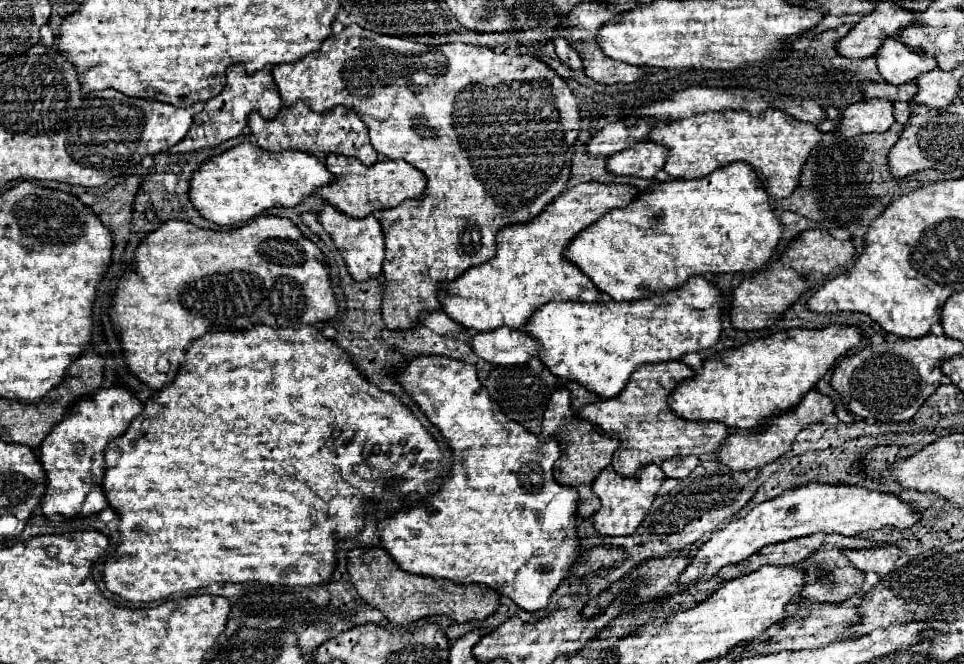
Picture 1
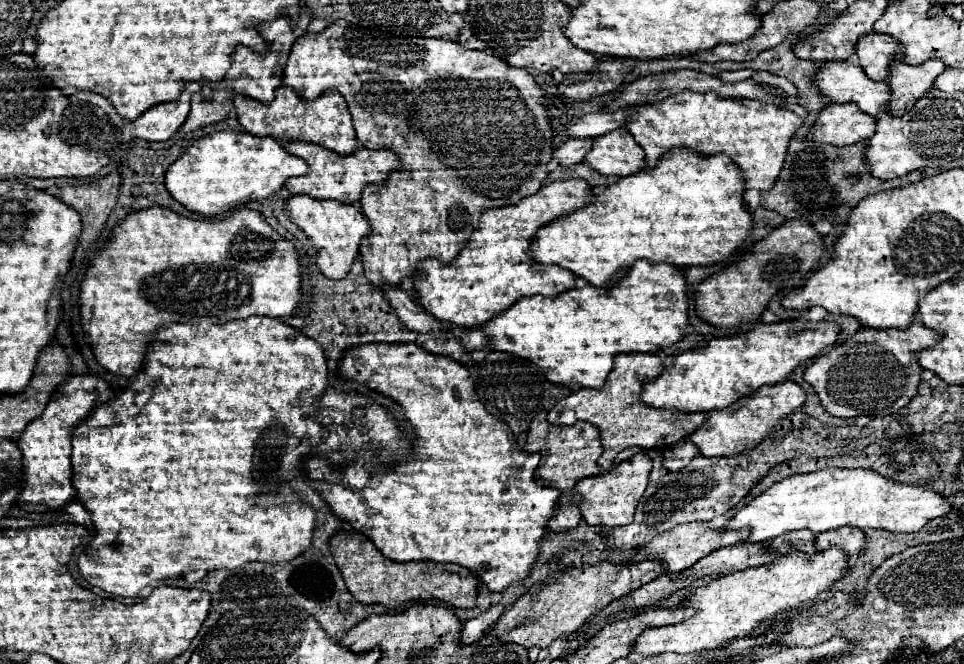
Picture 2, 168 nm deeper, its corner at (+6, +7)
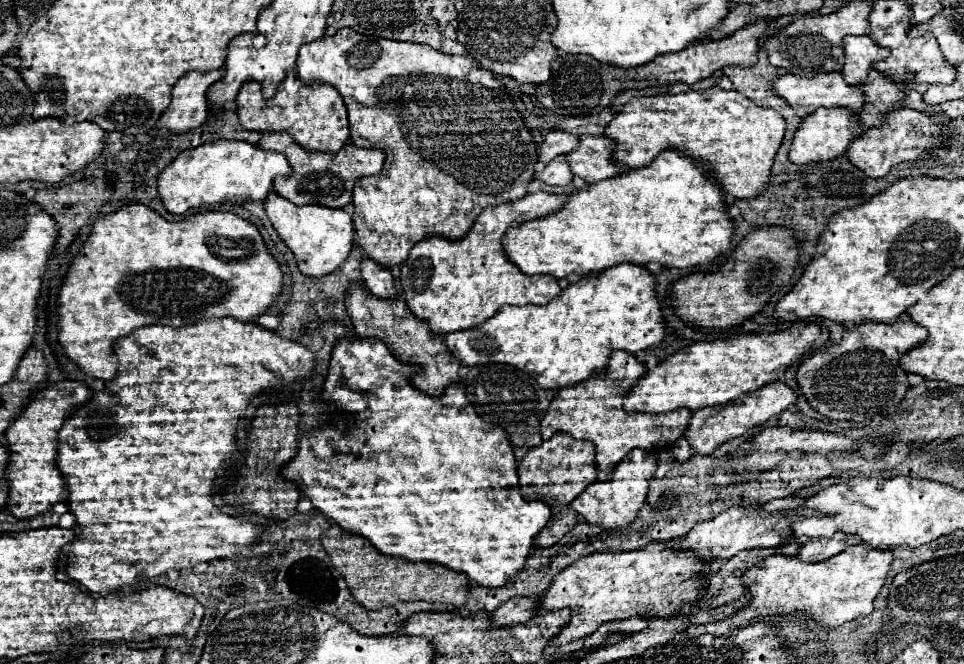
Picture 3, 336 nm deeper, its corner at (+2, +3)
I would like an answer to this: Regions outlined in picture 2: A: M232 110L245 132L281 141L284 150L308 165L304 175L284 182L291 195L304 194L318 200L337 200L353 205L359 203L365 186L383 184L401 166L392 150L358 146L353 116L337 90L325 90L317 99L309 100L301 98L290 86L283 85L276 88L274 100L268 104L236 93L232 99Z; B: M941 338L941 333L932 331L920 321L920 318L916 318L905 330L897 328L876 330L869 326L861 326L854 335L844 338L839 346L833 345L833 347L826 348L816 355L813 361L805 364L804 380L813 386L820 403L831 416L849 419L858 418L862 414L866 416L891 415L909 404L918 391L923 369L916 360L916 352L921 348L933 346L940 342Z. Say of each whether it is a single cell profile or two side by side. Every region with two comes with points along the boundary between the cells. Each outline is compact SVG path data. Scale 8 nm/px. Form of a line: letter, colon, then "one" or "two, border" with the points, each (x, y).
A: two, border (283, 143), (286, 140), (310, 141), (343, 154), (354, 151), (358, 146)
B: one

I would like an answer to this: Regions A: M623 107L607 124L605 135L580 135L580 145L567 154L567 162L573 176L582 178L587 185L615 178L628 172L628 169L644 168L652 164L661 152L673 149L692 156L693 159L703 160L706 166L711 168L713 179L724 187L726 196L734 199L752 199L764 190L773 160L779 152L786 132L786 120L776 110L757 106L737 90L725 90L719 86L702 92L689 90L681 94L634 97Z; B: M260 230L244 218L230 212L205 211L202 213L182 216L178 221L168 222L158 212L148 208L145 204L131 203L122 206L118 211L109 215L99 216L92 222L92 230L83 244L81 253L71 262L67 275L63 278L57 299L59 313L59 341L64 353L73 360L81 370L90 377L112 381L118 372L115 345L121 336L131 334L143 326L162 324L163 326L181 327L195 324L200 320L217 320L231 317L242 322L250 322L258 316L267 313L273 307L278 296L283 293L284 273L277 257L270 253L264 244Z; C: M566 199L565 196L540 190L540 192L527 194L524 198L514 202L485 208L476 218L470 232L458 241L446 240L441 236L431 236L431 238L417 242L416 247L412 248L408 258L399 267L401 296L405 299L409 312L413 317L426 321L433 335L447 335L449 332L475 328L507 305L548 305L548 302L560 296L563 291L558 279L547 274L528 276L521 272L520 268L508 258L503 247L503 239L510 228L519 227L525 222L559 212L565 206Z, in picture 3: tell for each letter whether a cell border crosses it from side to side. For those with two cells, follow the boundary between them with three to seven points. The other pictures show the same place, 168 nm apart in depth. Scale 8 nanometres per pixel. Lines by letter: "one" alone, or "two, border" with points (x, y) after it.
A: two, border (605, 135), (608, 135), (616, 143), (613, 155), (628, 168)
B: one
C: one

